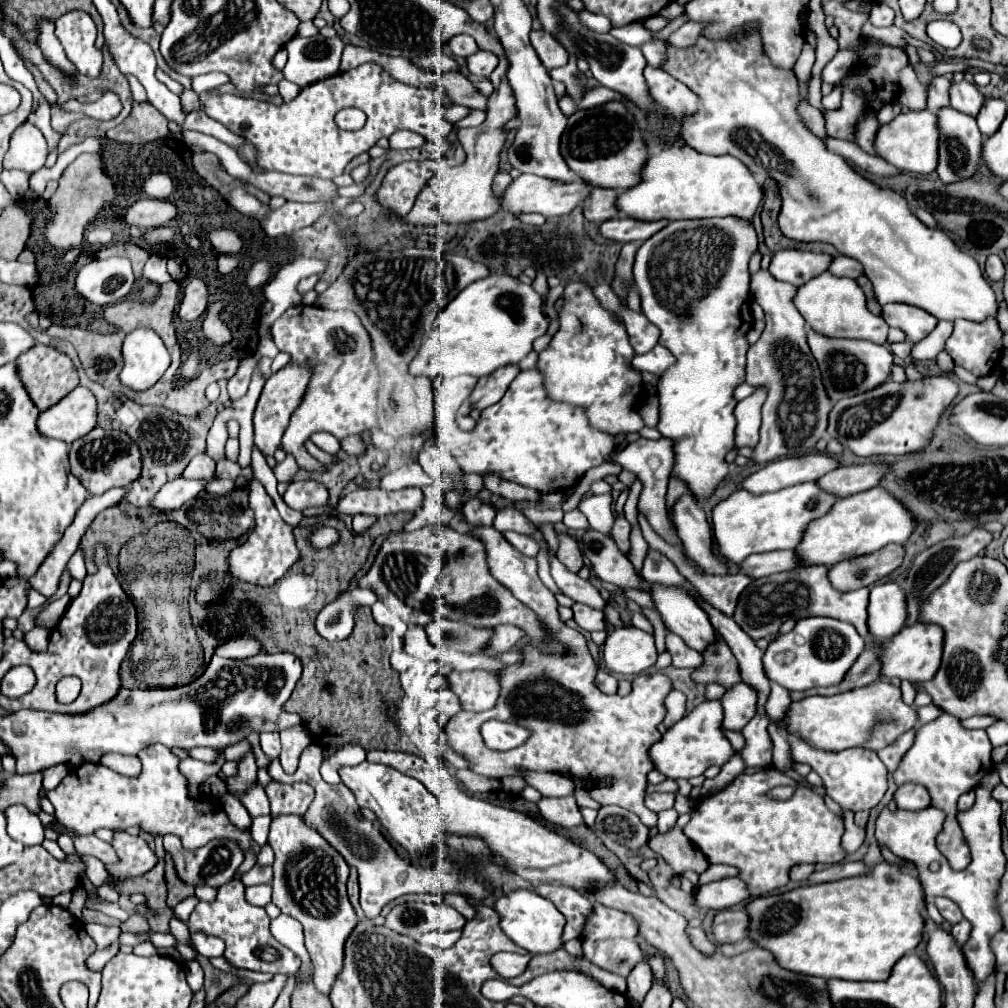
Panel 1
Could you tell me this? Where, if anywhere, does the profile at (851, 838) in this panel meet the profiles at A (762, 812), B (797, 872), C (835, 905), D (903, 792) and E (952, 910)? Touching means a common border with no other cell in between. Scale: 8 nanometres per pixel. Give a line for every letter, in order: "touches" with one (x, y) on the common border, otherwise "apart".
A: touches (841, 837)
B: apart
C: apart
D: apart
E: apart

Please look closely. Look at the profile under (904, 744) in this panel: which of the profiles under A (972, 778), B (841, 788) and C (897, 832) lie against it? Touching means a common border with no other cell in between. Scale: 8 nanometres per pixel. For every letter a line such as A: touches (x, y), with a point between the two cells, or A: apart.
A: touches (906, 752)
B: touches (882, 762)
C: apart

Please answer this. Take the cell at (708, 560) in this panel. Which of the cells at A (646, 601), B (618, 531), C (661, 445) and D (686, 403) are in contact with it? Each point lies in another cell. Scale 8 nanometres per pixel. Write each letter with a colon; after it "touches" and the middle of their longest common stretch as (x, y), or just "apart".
A: apart
B: apart
C: touches (680, 539)
D: touches (693, 493)

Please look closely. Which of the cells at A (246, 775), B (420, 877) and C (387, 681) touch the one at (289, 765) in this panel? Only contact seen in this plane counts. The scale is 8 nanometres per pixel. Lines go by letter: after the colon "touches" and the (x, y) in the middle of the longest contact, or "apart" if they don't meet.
A: apart
B: touches (297, 761)
C: touches (309, 732)

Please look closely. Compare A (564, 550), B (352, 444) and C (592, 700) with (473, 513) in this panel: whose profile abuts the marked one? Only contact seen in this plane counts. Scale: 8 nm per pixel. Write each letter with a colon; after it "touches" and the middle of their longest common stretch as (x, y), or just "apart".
A: apart
B: apart
C: touches (473, 523)

